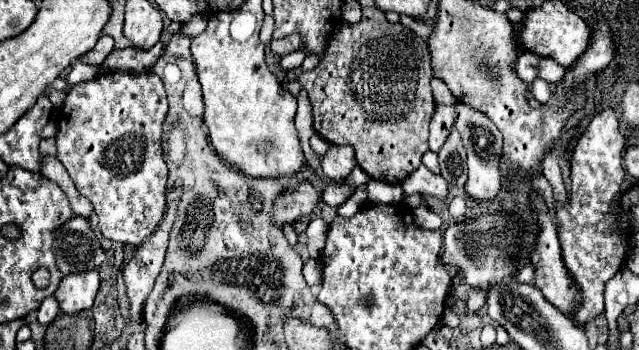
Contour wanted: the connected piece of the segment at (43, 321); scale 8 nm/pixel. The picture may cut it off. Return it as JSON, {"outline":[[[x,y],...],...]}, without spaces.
{"outline":[[[46,297],[46,299],[40,303],[40,307],[38,307],[36,319],[38,319],[40,325],[48,325],[48,323],[58,315],[58,311],[60,311],[60,307],[58,307],[56,299],[54,299],[54,297]]]}

